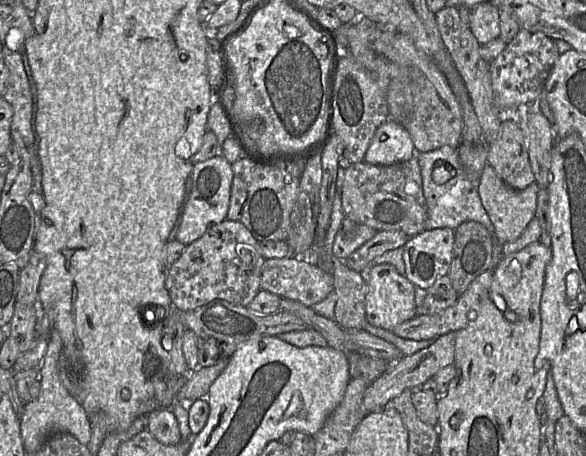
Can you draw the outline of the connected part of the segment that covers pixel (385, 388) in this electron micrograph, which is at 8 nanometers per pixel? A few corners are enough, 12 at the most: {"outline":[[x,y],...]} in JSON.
{"outline":[[456,332],[394,362],[367,388],[364,417],[454,364]]}

